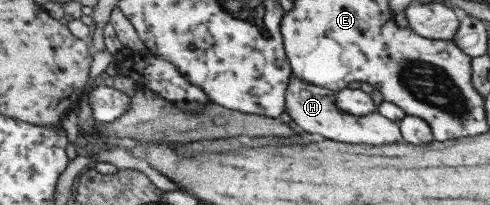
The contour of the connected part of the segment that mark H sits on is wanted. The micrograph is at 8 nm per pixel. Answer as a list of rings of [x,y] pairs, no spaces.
[[[292,76],[288,83],[285,110],[291,121],[299,126],[299,130],[309,134],[318,133],[324,140],[347,143],[347,145],[371,145],[371,147],[404,142],[397,122],[390,121],[377,112],[367,116],[347,114],[337,107],[336,92],[307,83],[297,76]]]

